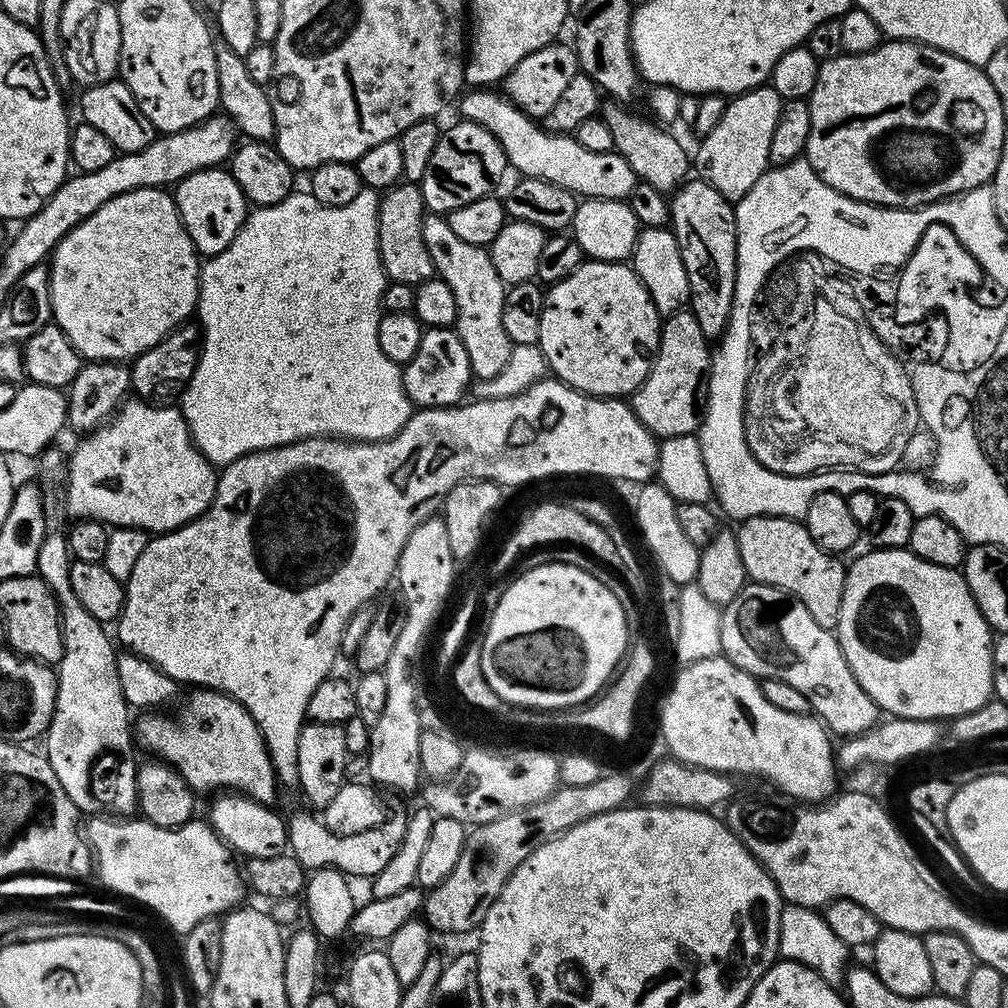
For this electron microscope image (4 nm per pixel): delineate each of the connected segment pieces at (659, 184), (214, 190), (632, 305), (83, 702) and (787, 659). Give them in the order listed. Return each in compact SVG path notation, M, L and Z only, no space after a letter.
M613 100L605 101L601 105L600 116L612 134L613 149L626 158L637 179L643 183L663 192L678 188L690 172L689 153L687 156L683 146L672 135L666 133L669 131L649 119L644 120L626 108L628 107Z
M220 166L203 168L181 180L175 185L174 199L176 209L180 211L180 221L190 234L192 245L204 258L216 256L226 250L230 242L234 242L250 211L250 205L244 199L238 182L234 182L231 171Z
M589 259L580 264L574 274L547 289L539 345L555 379L588 396L628 398L650 374L652 359L660 345L661 323L659 310L632 267L624 262Z
M49 531L36 555L36 572L50 586L60 607L64 653L58 665L56 709L46 733L46 755L54 774L58 774L58 782L62 782L62 790L66 790L76 808L92 814L97 811L96 804L101 804L101 809L128 818L138 808L138 759L132 753L134 728L130 720L128 724L130 706L124 700L122 682L118 682L118 648L109 629L107 632L102 621L78 602L74 586L70 586L73 563L65 533Z
M745 583L739 594L721 611L720 650L725 660L744 672L760 680L778 678L789 686L794 686L794 690L806 694L812 712L823 721L829 733L836 735L837 732L840 738L860 736L863 732L869 732L881 719L881 709L876 707L870 694L866 694L866 690L862 690L862 686L854 678L842 654L835 631L818 626L818 622L810 618L808 607L798 597L783 592L772 584Z

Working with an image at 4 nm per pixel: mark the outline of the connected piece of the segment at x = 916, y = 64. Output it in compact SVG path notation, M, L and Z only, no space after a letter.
M889 39L866 54L841 54L832 60L823 61L818 70L818 82L814 82L814 90L808 95L807 102L810 110L810 138L806 149L808 165L832 191L840 192L850 200L874 204L878 208L915 210L925 208L928 204L937 204L939 200L946 200L950 196L960 196L963 192L985 187L996 175L1002 146L1006 142L1006 118L1002 114L1002 102L998 98L998 90L994 90L990 82L987 71L979 64L971 64L946 50L938 50L929 44L918 44L915 40Z

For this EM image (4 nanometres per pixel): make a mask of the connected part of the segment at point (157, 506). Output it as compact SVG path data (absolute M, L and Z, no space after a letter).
M139 398L125 399L120 405L118 411L107 422L100 425L95 432L91 433L76 449L72 456L66 460L66 481L68 480L68 489L64 492L64 500L68 503L68 512L76 520L100 520L103 524L115 526L116 528L139 528L148 534L163 534L173 532L175 528L180 528L183 524L188 524L195 516L201 516L210 506L210 502L216 493L217 473L214 471L214 465L192 443L192 435L188 429L188 423L184 413L176 406L157 406L148 403L147 400Z

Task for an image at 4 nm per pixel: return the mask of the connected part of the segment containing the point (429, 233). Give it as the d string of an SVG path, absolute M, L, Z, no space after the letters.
M440 214L425 215L421 232L435 275L444 280L450 290L454 290L454 329L469 355L473 377L477 381L494 378L504 369L506 362L510 362L513 344L510 338L506 338L506 330L502 327L502 302L506 285L502 278L498 278L498 270L494 270L488 248L458 238L458 234L450 230L447 219Z

